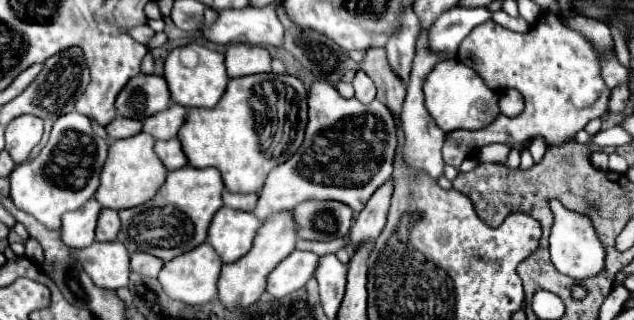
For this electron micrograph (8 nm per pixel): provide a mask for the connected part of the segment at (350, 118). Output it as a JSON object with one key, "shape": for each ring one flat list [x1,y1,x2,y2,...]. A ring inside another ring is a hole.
{"shape":[[317,81,311,85,311,91,308,92,305,141,289,161,277,165,277,169,269,173,259,193,259,201,257,207,253,209,253,215,263,221,277,209,293,209,297,203,305,199,335,199,359,213,373,195,373,191,391,177,391,159,395,155,395,147,397,147,397,137,393,129,393,117,389,111,385,111,385,105,381,105,377,99,371,105,361,105,357,99,343,99,333,85,325,81]]}

